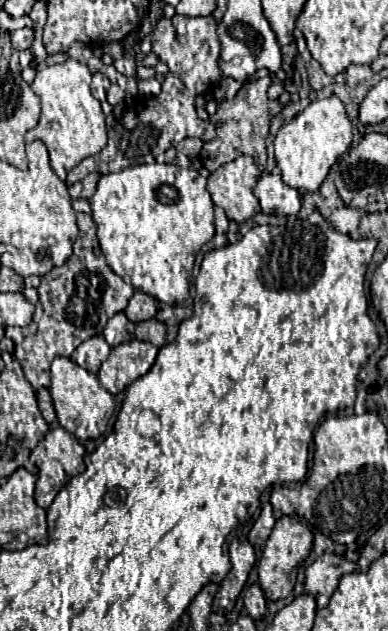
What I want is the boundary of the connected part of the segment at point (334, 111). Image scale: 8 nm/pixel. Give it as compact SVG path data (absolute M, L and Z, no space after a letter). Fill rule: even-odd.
M338 96L314 100L306 110L296 114L288 124L284 124L278 130L274 138L276 164L286 184L304 192L314 192L324 182L336 158L348 150L350 142L352 142L352 124L346 116L342 100Z

